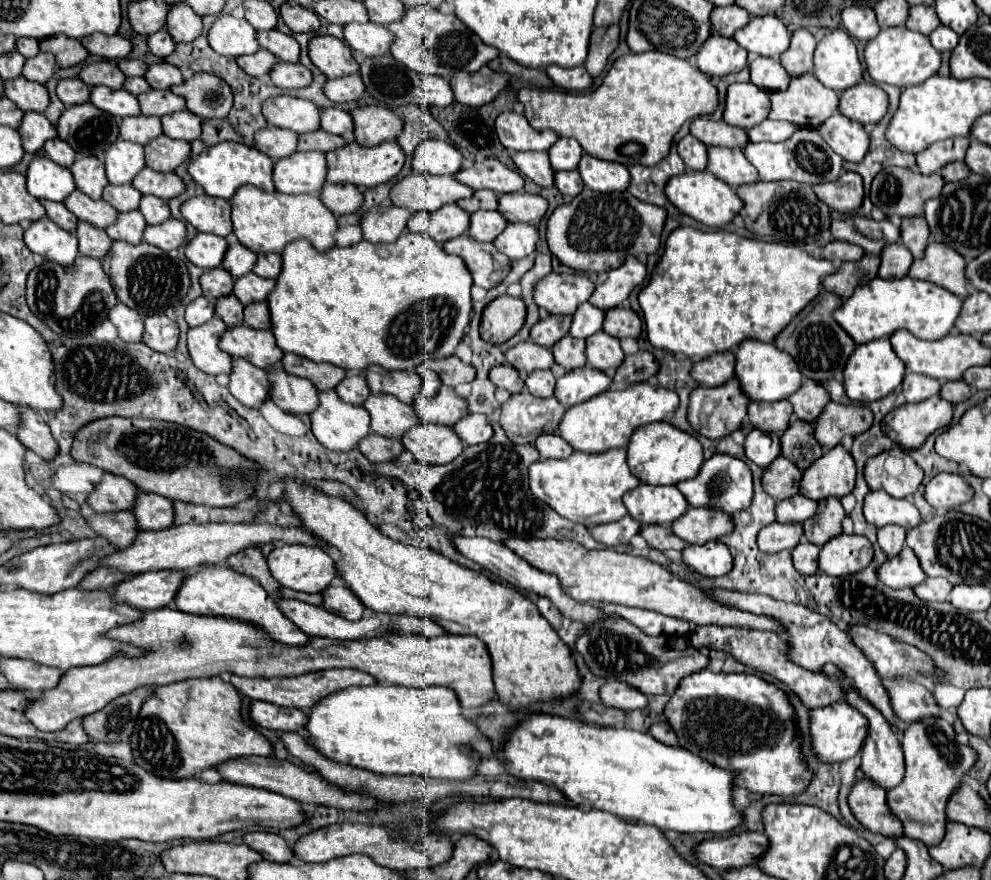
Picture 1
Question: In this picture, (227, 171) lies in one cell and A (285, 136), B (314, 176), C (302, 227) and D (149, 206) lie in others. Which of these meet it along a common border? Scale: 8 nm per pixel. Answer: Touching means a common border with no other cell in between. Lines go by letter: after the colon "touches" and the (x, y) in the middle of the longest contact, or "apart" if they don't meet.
A: touches (263, 153)
B: touches (272, 175)
C: touches (253, 186)
D: apart

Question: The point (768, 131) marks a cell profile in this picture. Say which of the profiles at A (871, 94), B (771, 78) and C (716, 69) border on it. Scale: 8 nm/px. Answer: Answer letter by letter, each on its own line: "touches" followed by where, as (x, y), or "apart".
A: apart
B: apart
C: apart

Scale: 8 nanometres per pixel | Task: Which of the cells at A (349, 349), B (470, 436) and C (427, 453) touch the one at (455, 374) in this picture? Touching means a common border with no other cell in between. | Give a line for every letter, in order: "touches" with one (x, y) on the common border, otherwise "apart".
A: touches (440, 358)
B: apart
C: apart

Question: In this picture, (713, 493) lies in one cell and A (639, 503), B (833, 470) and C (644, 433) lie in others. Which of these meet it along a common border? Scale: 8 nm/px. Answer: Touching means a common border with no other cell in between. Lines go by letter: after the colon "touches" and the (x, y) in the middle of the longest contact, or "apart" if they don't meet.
A: touches (682, 495)
B: apart
C: touches (694, 476)

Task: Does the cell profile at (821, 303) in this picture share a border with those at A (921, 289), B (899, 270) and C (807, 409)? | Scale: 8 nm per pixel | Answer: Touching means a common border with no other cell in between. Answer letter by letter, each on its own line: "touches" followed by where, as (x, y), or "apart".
A: touches (841, 325)
B: apart
C: touches (812, 380)

